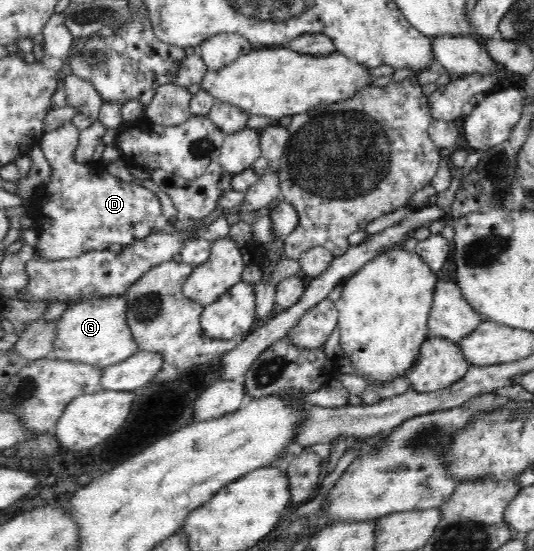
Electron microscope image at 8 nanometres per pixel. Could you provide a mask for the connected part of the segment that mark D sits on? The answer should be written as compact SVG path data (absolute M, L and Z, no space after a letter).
M71 121L61 122L52 131L43 134L39 145L45 153L51 165L51 178L47 184L41 185L34 197L40 203L39 239L35 247L36 255L41 255L47 261L62 261L62 259L76 259L88 251L108 251L111 243L119 243L123 247L132 245L135 241L144 239L155 229L156 220L162 213L160 199L150 189L126 182L114 177L107 172L106 167L102 171L90 173L82 179L74 181L74 153L76 151L80 130L72 125Z

